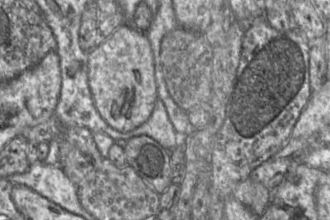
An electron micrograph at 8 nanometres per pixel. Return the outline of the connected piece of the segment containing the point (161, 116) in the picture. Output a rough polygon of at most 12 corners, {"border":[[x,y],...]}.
{"border":[[158,98],[150,118],[119,140],[146,135],[162,147],[178,146],[178,134]]}

